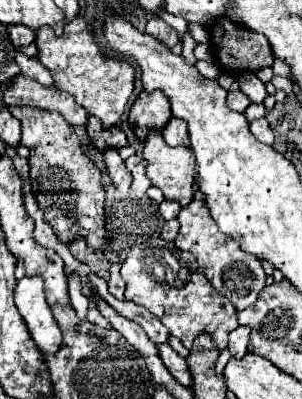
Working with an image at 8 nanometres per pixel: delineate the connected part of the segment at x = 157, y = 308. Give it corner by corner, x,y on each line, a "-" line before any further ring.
160,236
132,246
122,262
120,274
126,282
126,300
148,308
188,350
192,348
194,336
200,332
210,334
216,348
224,350
228,334
240,326
232,302
212,292
206,278
198,272
192,256

